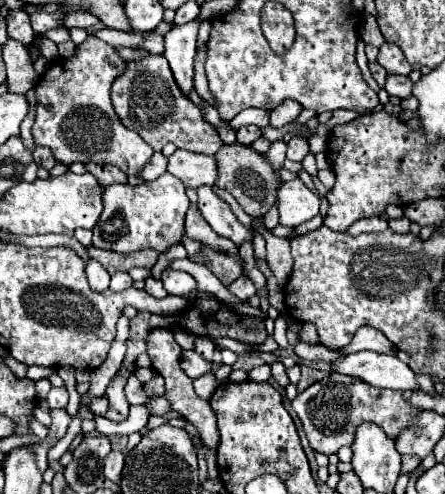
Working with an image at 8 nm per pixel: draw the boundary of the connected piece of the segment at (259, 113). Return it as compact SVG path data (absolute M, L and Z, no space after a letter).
M245 109L241 111L237 117L231 119L231 127L237 131L241 125L257 125L257 127L265 127L269 123L269 113L263 109Z

